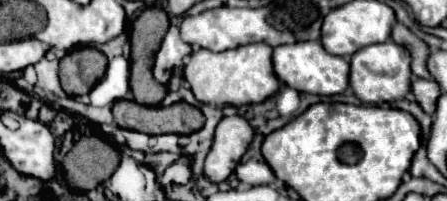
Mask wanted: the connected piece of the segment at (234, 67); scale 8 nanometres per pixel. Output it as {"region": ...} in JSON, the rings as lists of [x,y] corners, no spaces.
{"region":[[[263,43],[241,45],[239,49],[227,49],[221,53],[199,49],[193,51],[183,67],[183,77],[191,85],[191,91],[197,101],[207,105],[247,105],[261,103],[279,89],[279,81],[271,65],[273,49]]]}

